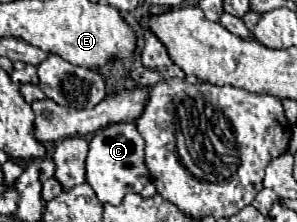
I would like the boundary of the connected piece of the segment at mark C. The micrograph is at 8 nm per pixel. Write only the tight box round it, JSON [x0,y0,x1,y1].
[87,123,149,205]

